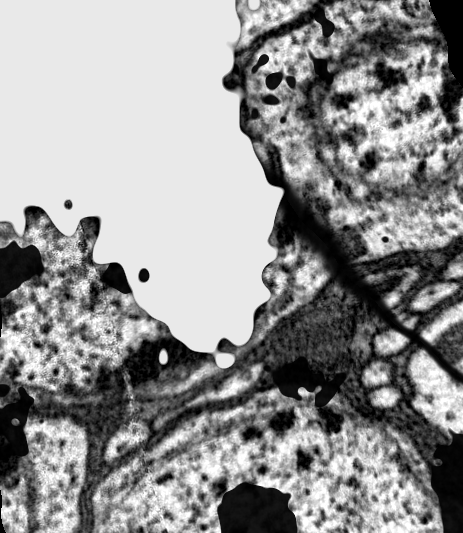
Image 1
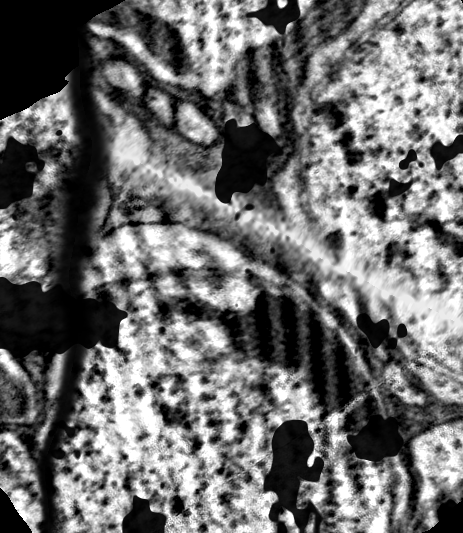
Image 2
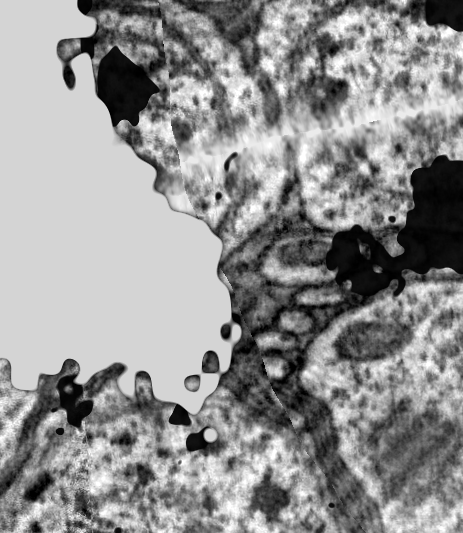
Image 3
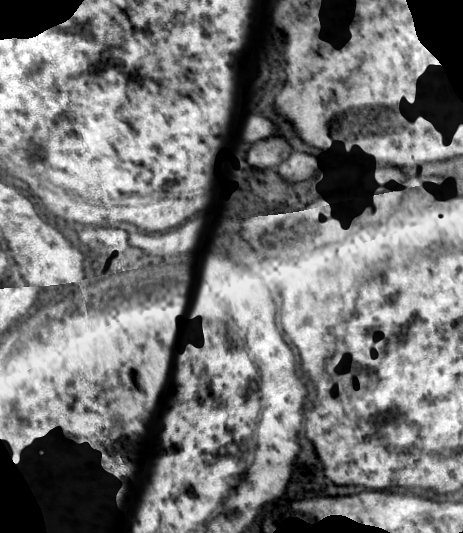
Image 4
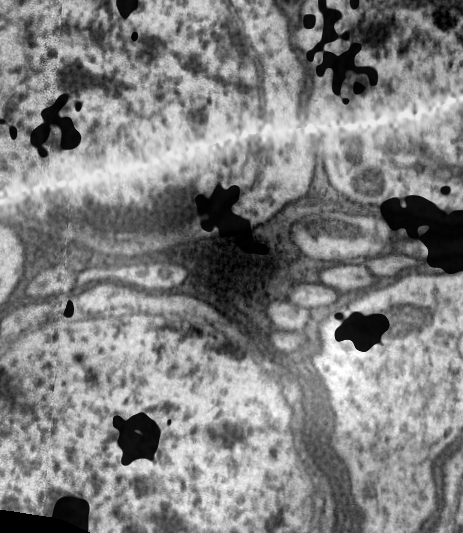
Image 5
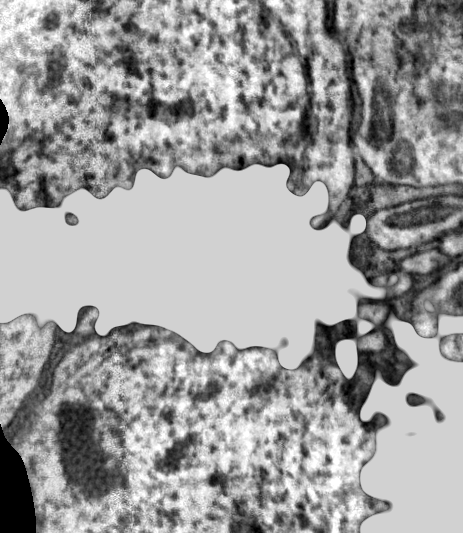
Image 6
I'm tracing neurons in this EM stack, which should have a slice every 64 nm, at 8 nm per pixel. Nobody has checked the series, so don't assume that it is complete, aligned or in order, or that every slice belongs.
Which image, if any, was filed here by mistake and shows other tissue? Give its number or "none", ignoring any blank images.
none

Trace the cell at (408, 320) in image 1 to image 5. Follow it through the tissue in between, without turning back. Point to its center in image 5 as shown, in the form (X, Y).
(345, 277)

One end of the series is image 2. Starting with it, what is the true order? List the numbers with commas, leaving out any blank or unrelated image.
2, 6, 1, 5, 4, 3

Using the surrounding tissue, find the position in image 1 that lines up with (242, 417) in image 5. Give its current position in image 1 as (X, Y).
(363, 484)

